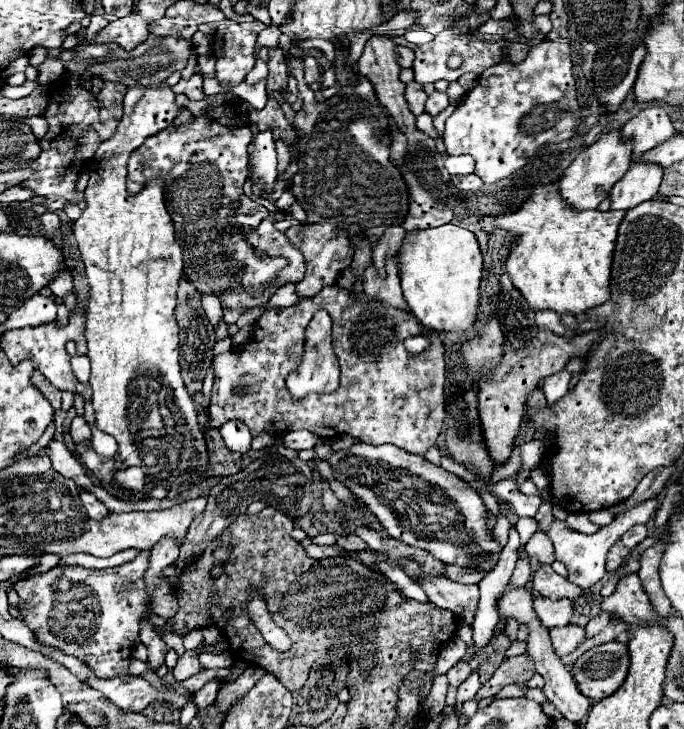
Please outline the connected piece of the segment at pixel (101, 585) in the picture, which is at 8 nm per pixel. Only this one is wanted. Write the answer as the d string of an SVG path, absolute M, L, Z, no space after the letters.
M140 552L132 562L106 568L106 570L86 570L80 566L56 566L44 574L34 574L26 580L16 582L18 596L26 602L26 608L20 610L22 620L32 628L36 640L40 644L48 644L50 648L60 648L64 654L72 654L82 660L96 676L100 678L116 678L128 676L128 666L132 658L132 648L140 632L140 618L148 604L144 572L148 568L150 552Z

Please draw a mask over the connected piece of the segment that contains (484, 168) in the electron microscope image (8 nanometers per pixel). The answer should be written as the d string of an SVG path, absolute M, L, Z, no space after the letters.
M542 40L530 48L524 62L510 64L504 60L488 68L446 120L442 138L448 154L474 156L476 176L492 184L520 170L528 156L536 154L544 144L570 140L576 132L578 116L570 46Z

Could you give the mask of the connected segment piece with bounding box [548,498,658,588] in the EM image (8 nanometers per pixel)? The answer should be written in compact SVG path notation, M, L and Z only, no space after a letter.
M650 498L642 504L638 504L636 508L616 516L608 526L600 528L596 534L580 534L580 532L574 532L574 530L568 530L564 528L564 522L562 520L554 520L552 528L548 530L548 536L550 540L554 542L554 548L556 548L556 560L560 560L566 570L568 570L568 580L578 584L580 588L592 588L598 580L604 578L606 574L606 568L604 568L604 562L606 562L606 554L610 550L610 546L628 530L632 528L634 524L646 524L648 518L656 512L658 508L658 498Z

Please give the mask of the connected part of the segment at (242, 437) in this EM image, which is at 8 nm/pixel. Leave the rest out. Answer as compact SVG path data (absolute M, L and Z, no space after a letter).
M230 420L220 428L220 436L226 444L228 450L232 452L242 452L246 454L250 450L250 442L252 442L252 434L248 432L248 426L238 422L238 420Z

